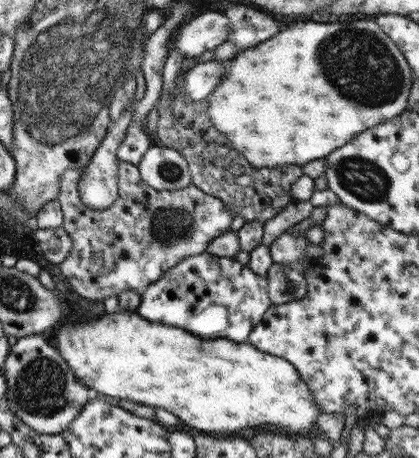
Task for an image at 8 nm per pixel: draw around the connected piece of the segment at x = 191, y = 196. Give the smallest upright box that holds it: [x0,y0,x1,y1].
[56,159,233,301]

